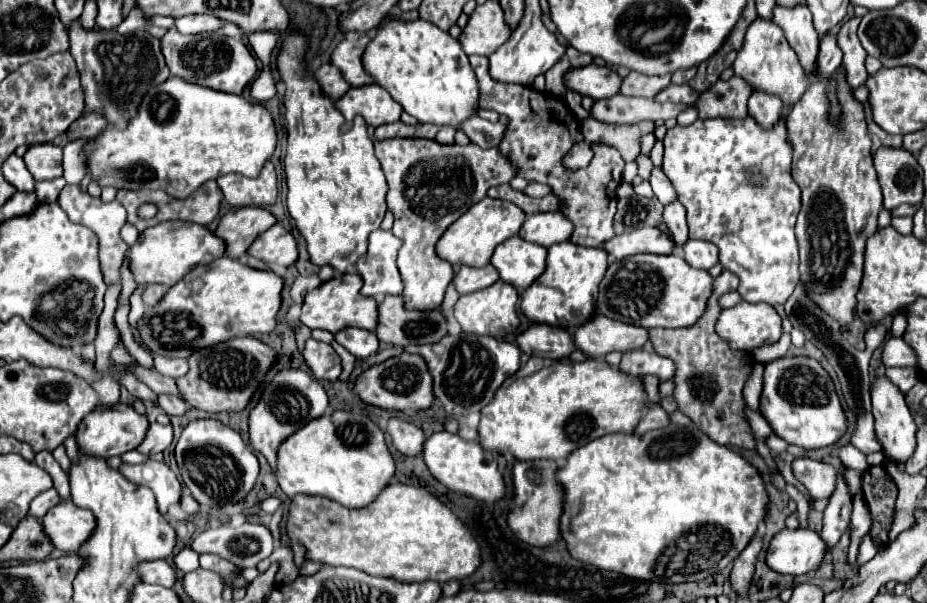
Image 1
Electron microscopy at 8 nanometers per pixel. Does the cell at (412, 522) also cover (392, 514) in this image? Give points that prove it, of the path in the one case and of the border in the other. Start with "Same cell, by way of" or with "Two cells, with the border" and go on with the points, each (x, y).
Same cell, by way of (402, 518)

